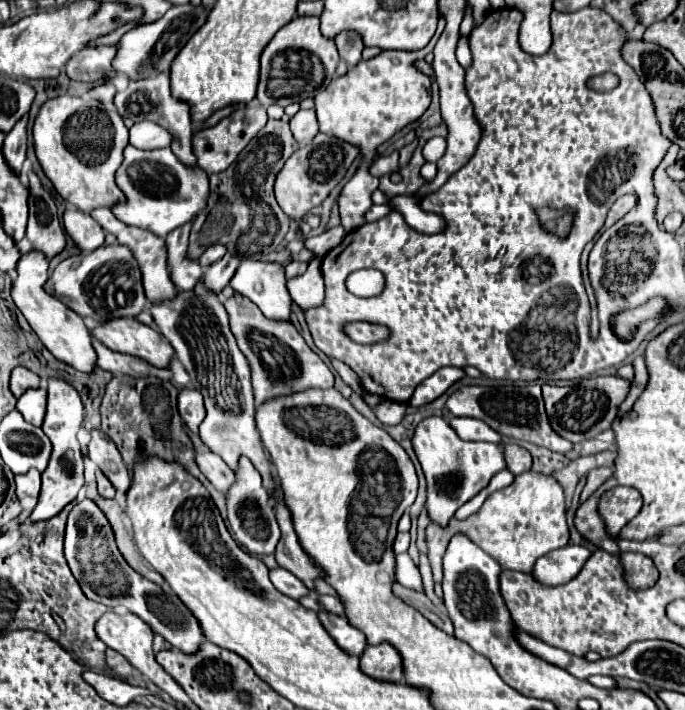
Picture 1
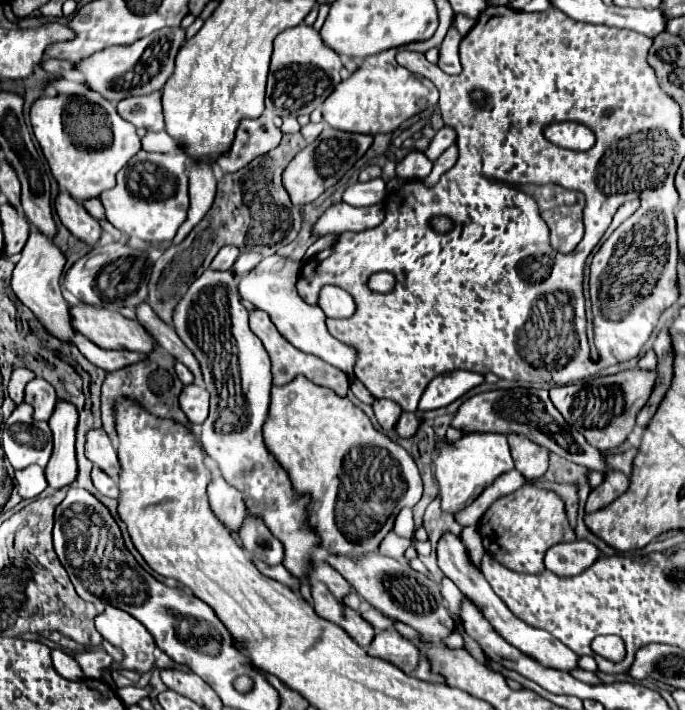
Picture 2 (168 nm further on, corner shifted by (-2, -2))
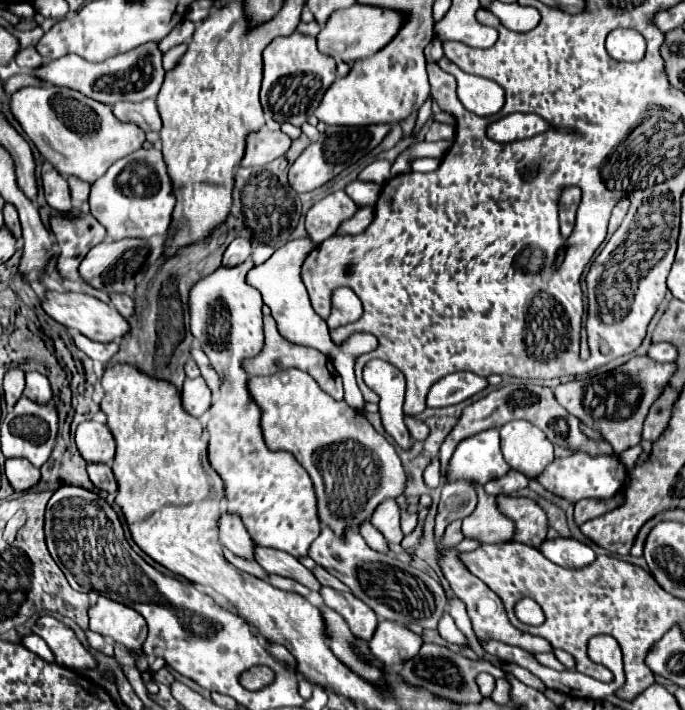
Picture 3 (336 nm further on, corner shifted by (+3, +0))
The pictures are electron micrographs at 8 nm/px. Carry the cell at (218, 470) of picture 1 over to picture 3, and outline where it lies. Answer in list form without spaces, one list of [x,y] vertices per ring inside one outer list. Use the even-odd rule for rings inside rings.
[[[223,511],[219,517],[219,541],[223,547],[231,549],[235,555],[241,555],[245,559],[253,559],[253,541],[243,527],[243,521],[239,515],[231,515],[229,511]]]

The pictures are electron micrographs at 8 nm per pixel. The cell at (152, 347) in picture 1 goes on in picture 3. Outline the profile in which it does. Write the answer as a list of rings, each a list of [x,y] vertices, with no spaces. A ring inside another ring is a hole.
[[[47,291],[45,293],[45,301],[43,301],[43,309],[61,325],[69,327],[69,329],[77,329],[79,333],[83,333],[87,339],[95,339],[97,343],[111,343],[121,339],[121,335],[125,335],[129,329],[129,323],[125,317],[121,317],[117,313],[117,309],[109,307],[107,303],[99,301],[97,297],[89,297],[85,293],[57,293],[57,291]]]

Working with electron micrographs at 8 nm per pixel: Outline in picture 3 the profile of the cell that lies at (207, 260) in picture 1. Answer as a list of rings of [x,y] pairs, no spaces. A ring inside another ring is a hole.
[[[235,239],[235,241],[225,249],[221,263],[223,263],[225,267],[235,267],[235,265],[243,263],[249,255],[251,255],[251,243],[249,243],[249,239]]]

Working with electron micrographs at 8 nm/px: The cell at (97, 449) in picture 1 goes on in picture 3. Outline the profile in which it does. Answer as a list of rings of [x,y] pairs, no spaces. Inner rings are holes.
[[[85,421],[79,423],[75,433],[77,449],[87,463],[105,463],[109,465],[115,457],[115,441],[107,425]]]

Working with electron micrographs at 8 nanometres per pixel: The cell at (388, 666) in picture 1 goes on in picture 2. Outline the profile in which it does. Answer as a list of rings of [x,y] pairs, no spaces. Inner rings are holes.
[[[386,629],[376,633],[374,641],[368,647],[368,653],[372,657],[390,661],[392,665],[400,667],[408,675],[416,669],[420,659],[420,649],[416,649],[416,645],[406,637],[402,637],[396,629]]]

